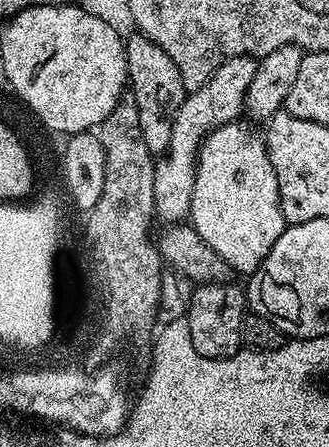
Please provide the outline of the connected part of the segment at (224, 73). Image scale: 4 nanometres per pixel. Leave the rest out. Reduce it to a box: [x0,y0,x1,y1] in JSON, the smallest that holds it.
[153,54,256,224]

